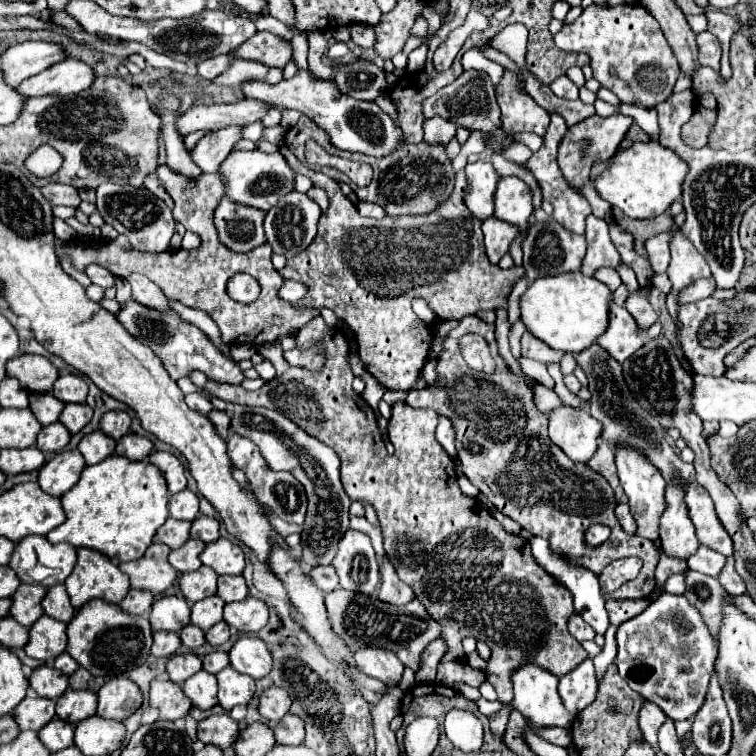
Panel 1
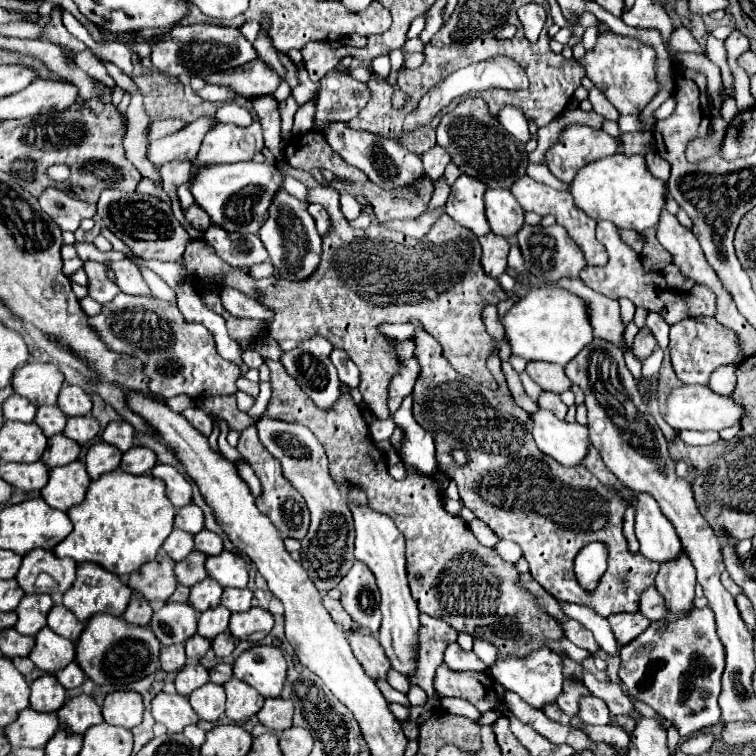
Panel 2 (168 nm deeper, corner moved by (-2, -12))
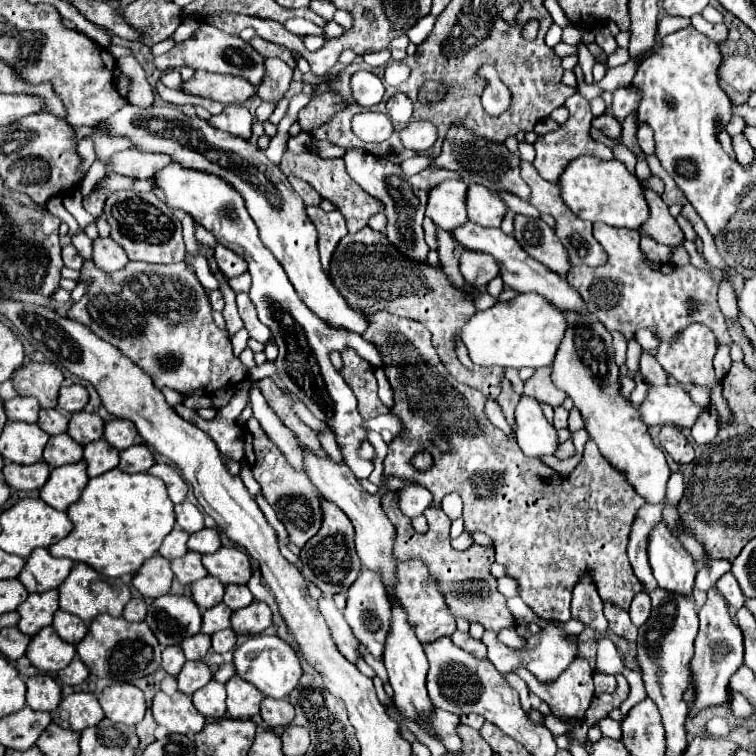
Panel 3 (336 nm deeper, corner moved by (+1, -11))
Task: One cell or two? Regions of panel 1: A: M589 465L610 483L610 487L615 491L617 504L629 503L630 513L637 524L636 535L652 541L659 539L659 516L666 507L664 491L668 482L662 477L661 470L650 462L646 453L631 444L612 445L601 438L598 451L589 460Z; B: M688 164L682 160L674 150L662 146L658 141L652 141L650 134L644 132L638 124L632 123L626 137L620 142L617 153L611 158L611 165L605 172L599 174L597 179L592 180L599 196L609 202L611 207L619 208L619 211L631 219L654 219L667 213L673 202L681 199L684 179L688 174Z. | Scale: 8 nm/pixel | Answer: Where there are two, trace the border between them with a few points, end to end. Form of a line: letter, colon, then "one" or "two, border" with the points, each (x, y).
A: two, border (613, 445), (612, 450), (616, 472), (621, 488), (629, 502)
B: two, border (651, 140), (636, 141), (628, 147), (617, 151)

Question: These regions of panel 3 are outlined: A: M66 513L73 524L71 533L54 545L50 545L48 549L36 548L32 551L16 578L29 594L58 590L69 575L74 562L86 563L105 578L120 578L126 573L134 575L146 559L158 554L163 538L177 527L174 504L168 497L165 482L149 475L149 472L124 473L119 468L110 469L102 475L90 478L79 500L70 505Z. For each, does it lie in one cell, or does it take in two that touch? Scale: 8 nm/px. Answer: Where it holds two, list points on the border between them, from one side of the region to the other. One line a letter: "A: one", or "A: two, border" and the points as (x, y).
A: two, border (47, 550), (54, 556), (66, 557), (73, 562)

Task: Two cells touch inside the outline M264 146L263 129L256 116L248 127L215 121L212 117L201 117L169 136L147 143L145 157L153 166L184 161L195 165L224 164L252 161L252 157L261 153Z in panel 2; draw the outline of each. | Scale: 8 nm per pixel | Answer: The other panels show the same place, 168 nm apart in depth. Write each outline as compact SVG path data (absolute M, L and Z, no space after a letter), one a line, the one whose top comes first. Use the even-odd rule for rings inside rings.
M256 116L253 117L252 124L248 127L215 121L213 128L209 129L204 141L202 141L201 148L199 148L198 155L193 163L195 165L209 165L252 161L252 157L261 153L264 146L263 129L259 118Z
M212 117L197 118L169 136L147 143L145 157L153 166L163 166L173 162L183 163L184 161L193 163L202 141L214 124L215 119Z

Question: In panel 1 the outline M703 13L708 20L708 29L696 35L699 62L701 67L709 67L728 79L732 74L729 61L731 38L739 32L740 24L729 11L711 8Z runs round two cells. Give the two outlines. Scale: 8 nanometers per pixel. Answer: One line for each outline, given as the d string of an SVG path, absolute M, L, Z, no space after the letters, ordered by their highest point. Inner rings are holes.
M705 9L704 16L708 20L707 32L712 33L721 46L722 54L720 60L719 75L728 79L731 77L732 70L729 61L729 49L731 46L731 38L739 32L740 24L736 17L731 13L721 11L719 9Z
M703 31L696 35L696 42L701 67L709 67L719 72L722 50L716 37L710 32Z

